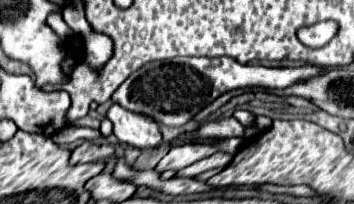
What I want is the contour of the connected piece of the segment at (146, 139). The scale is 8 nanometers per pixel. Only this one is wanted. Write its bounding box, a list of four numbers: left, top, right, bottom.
[107,105,161,149]

